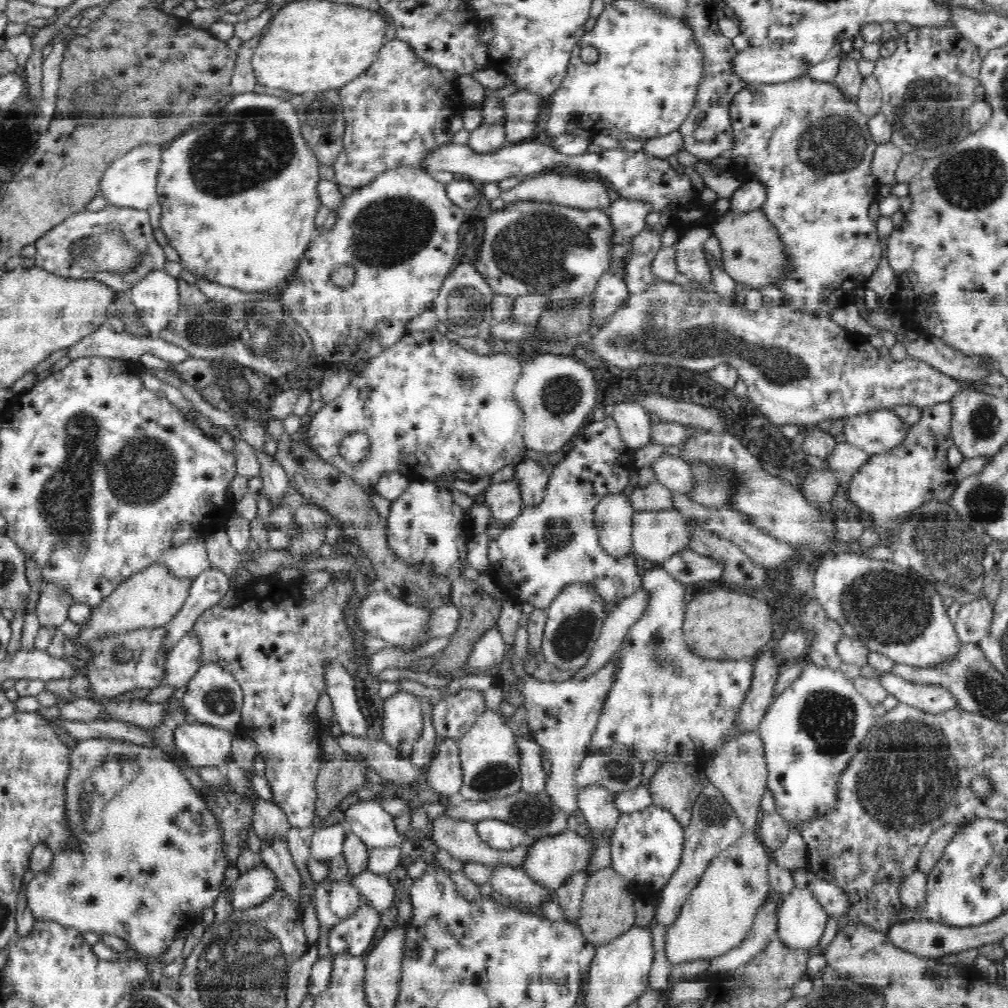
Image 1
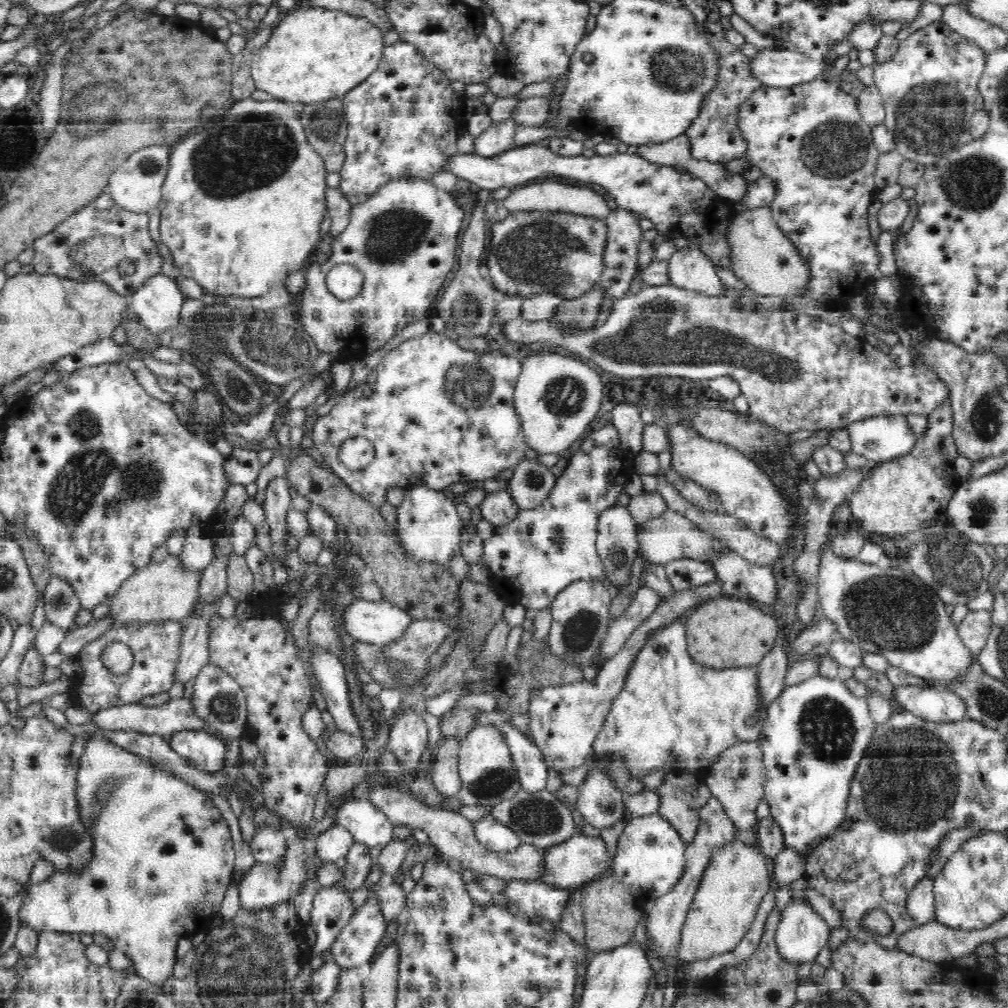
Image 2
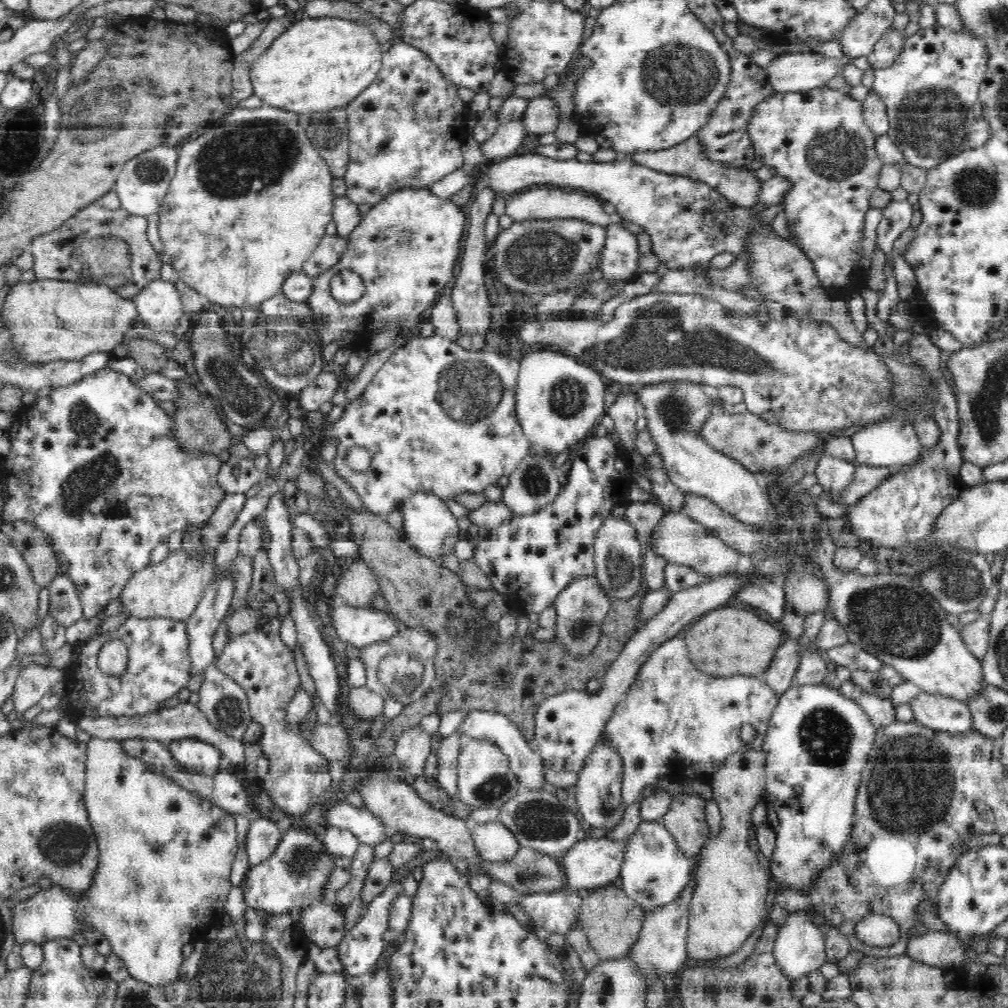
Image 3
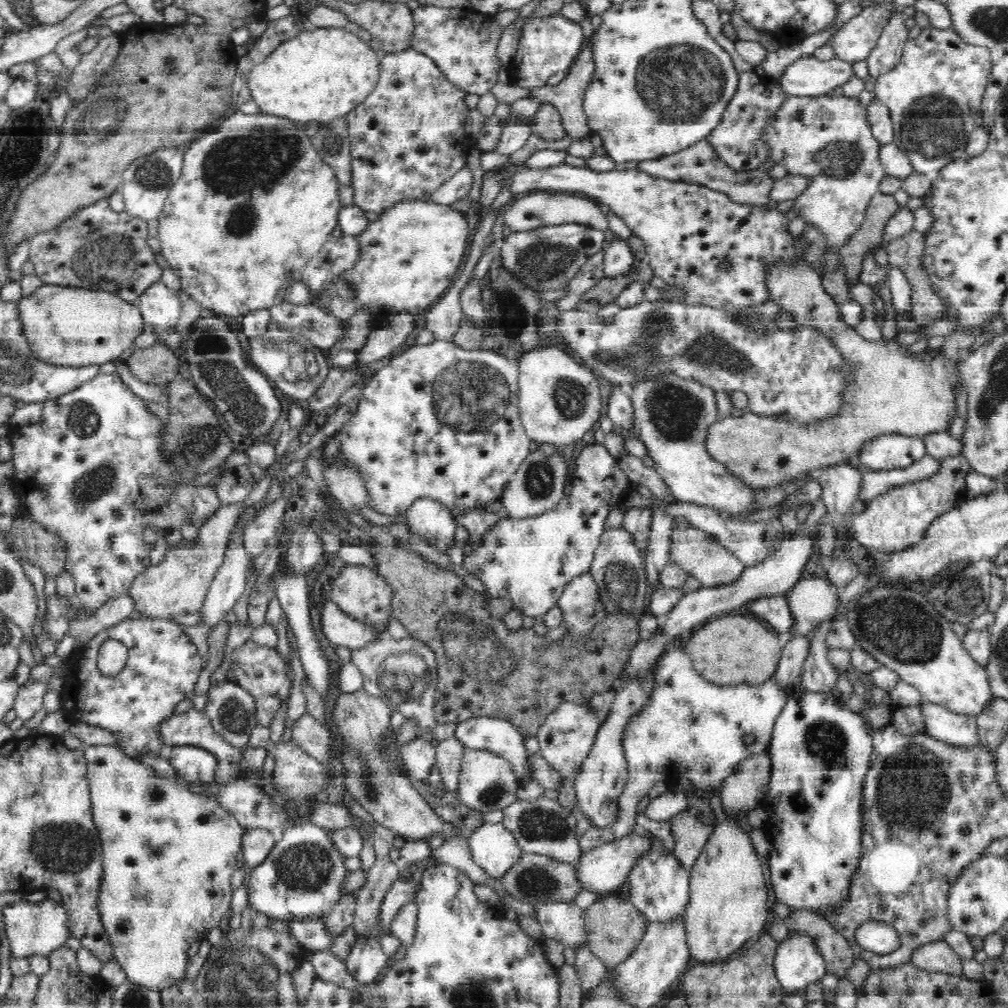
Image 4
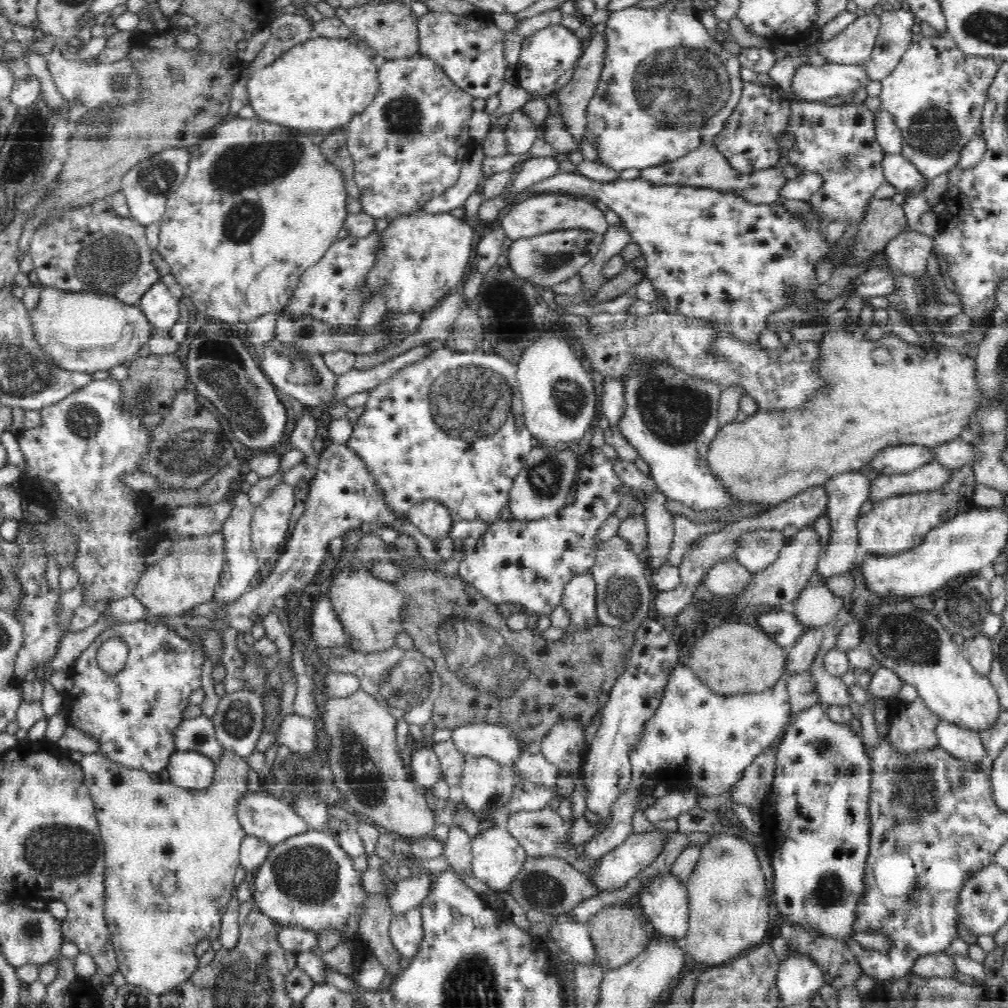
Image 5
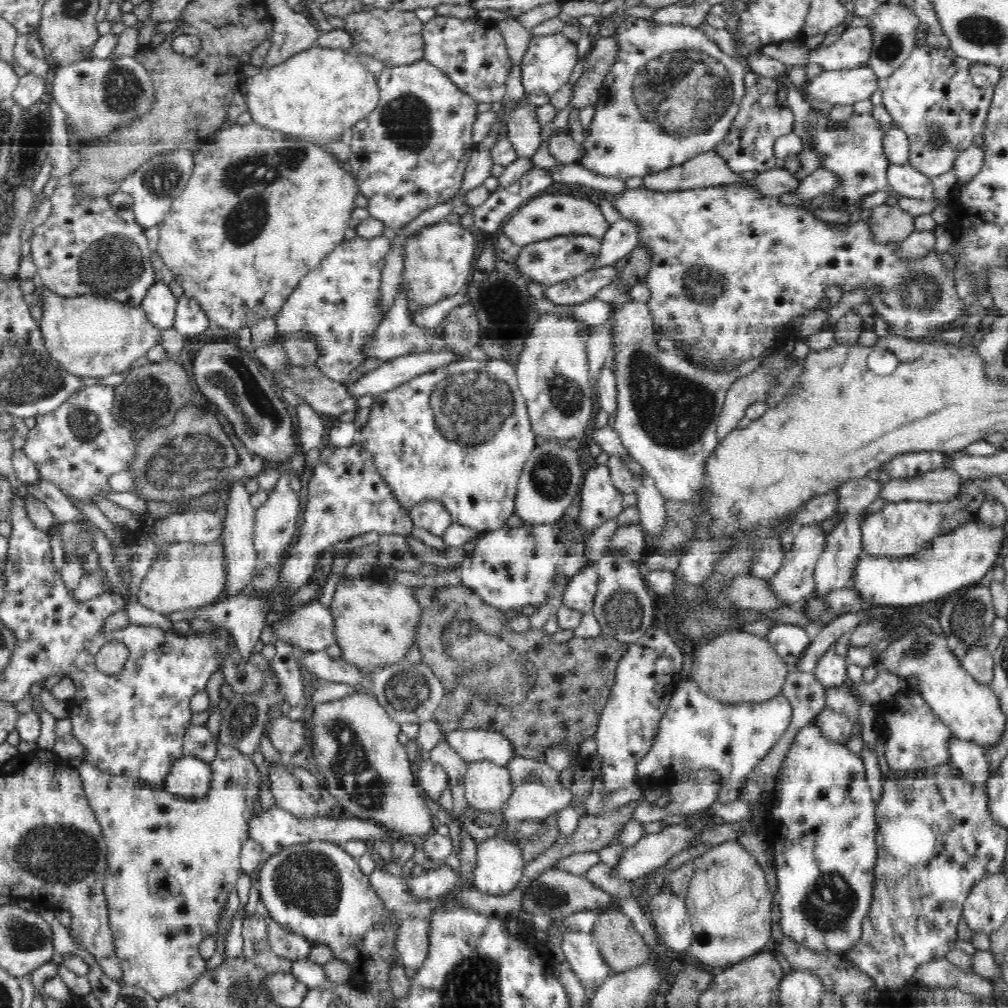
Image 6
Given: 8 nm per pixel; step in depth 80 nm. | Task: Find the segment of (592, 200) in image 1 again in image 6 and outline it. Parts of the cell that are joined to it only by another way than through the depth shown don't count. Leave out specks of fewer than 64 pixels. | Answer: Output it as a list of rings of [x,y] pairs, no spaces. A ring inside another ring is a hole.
[[[544,192],[514,210],[501,228],[501,232],[512,241],[513,248],[507,251],[507,254],[510,254],[516,260],[524,246],[536,241],[556,238],[556,236],[576,237],[586,235],[602,240],[610,225],[602,215],[600,207],[592,203],[590,199]]]

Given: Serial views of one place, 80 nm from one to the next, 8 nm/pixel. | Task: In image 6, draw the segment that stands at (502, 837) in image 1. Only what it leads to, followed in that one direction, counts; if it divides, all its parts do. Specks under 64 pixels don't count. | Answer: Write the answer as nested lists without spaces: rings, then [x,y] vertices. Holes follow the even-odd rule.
[[[498,833],[477,844],[477,851],[474,888],[500,896],[518,887],[527,866],[518,845],[506,842]]]

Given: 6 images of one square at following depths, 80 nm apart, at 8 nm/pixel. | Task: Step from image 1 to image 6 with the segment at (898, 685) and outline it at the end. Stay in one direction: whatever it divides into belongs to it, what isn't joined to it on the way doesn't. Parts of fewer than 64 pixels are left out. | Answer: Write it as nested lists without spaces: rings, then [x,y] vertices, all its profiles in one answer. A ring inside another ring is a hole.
[[[956,736],[954,740],[950,740],[949,748],[952,765],[962,773],[962,777],[967,782],[975,784],[974,788],[984,790],[990,770],[983,749],[976,744],[959,740]]]

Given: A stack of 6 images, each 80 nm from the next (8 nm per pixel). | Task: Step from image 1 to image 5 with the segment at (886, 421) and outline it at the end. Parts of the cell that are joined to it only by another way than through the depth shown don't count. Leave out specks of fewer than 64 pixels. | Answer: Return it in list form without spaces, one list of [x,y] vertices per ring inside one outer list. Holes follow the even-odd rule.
[[[914,444],[896,445],[884,448],[874,460],[870,460],[870,468],[873,468],[873,472],[878,474],[906,475],[934,460],[936,460],[936,452],[928,447]]]

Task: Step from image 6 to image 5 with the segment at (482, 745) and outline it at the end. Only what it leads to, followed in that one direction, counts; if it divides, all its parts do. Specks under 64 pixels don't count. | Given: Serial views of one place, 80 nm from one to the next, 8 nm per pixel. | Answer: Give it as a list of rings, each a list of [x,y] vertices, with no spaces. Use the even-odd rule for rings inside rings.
[[[486,722],[456,728],[451,741],[464,756],[472,759],[484,756],[504,765],[514,766],[524,753],[510,728]]]

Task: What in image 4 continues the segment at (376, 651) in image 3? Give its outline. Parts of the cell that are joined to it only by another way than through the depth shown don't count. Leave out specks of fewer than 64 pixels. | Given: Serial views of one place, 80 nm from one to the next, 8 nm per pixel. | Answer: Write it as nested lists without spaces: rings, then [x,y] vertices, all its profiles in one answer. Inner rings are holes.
[[[410,634],[402,640],[378,639],[364,648],[351,650],[351,661],[362,674],[363,689],[368,694],[385,701],[392,712],[399,710],[405,718],[415,719],[422,730],[438,727],[433,713],[436,655],[426,643]]]

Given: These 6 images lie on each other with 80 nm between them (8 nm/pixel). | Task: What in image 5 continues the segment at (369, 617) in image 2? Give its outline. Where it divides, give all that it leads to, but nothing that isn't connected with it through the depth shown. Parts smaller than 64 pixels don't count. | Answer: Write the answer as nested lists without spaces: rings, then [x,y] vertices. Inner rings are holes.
[[[319,597],[311,614],[311,635],[319,647],[347,647],[346,631],[338,620],[332,601]]]

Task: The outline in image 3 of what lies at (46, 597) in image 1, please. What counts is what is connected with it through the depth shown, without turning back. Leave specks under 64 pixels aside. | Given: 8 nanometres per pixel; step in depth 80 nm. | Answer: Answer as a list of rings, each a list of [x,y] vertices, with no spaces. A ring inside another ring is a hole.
[[[58,574],[47,585],[49,592],[48,614],[60,626],[68,628],[74,621],[83,617],[83,606],[80,602],[75,584],[64,574]]]

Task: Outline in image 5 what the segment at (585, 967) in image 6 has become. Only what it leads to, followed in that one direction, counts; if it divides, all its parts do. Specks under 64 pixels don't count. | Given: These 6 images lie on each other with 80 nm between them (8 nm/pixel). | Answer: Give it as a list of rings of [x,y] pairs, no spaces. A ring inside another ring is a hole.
[[[562,914],[558,916],[550,916],[555,917],[555,921],[549,930],[549,936],[560,946],[560,948],[570,954],[574,964],[576,963],[584,963],[584,965],[593,965],[594,963],[599,964],[598,957],[596,956],[594,945],[591,939],[591,934],[588,929],[588,925],[584,925],[584,923],[580,923],[580,921],[576,921],[576,919],[572,919],[570,915]]]

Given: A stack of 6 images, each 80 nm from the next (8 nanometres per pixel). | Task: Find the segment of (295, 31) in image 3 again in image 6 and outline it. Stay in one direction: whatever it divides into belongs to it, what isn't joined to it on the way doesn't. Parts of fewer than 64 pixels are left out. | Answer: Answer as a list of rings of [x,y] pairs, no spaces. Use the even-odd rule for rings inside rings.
[[[316,46],[296,53],[282,64],[261,69],[250,78],[245,94],[247,110],[257,125],[322,146],[330,140],[337,141],[377,107],[377,77],[366,69],[363,57]]]

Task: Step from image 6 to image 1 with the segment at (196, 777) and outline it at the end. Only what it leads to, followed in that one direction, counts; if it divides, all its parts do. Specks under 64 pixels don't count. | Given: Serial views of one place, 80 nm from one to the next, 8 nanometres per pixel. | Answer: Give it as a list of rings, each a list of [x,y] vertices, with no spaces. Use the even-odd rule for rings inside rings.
[[[179,722],[174,724],[174,743],[192,767],[223,768],[229,758],[233,739],[224,728],[200,724],[199,722]]]

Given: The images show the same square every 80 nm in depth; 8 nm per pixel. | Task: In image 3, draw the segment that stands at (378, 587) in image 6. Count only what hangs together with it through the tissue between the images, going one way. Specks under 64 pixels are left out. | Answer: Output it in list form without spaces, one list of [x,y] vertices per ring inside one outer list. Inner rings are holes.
[[[356,560],[352,566],[346,570],[344,576],[337,580],[338,594],[342,596],[342,602],[350,608],[365,608],[371,610],[370,598],[378,594],[376,573],[362,560]]]

